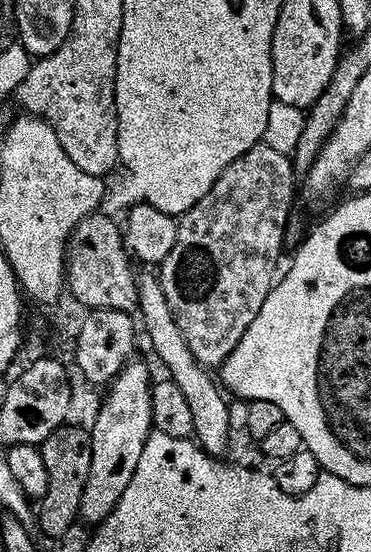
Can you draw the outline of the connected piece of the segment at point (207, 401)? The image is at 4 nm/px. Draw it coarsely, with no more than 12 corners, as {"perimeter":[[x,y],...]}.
{"perimeter":[[139,274],[138,313],[167,376],[186,395],[195,440],[223,458],[225,390],[194,359],[159,276]]}

